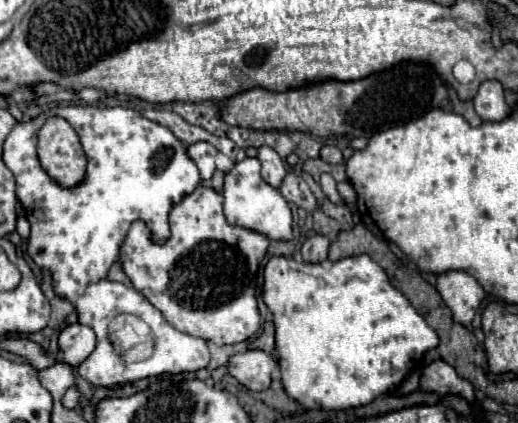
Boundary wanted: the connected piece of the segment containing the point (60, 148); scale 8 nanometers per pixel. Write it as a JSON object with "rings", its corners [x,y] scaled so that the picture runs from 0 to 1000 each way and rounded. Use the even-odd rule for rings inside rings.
{"rings":[[[93,279],[73,312],[81,397],[120,440],[147,440],[162,421],[166,374],[151,317],[124,279]]]}

